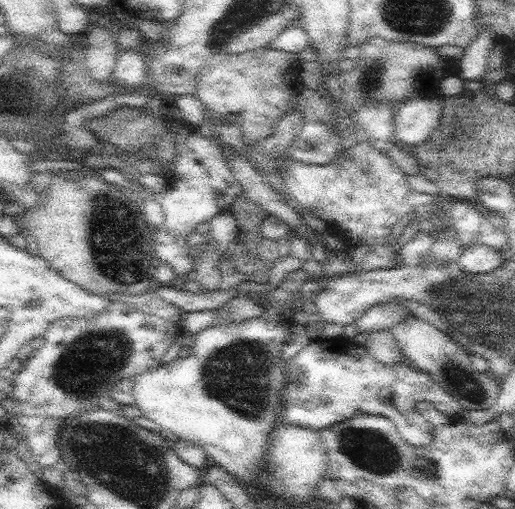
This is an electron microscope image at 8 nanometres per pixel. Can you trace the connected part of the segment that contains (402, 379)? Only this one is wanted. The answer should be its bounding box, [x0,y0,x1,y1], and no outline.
[281,335,463,446]

